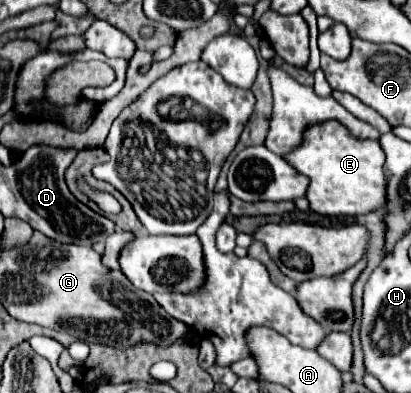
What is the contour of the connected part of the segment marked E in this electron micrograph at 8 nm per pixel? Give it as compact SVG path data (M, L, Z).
M328 122L326 126L318 126L306 142L290 154L290 158L284 158L290 162L300 174L306 174L310 178L310 190L306 194L310 208L324 216L364 216L374 210L380 210L386 206L386 176L384 176L384 150L378 142L358 142L358 138L350 138L338 122Z

